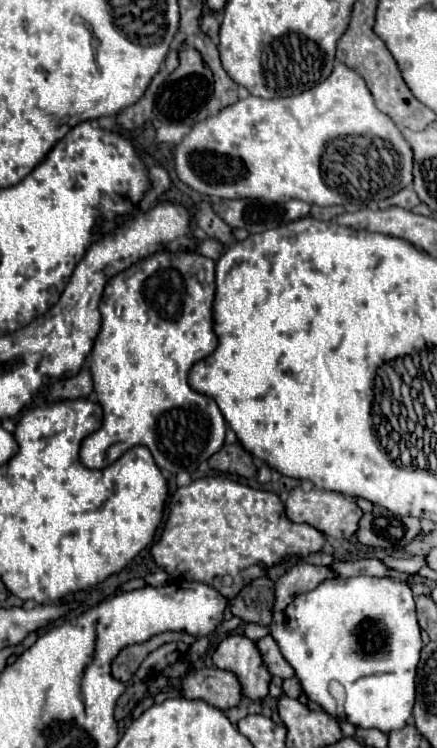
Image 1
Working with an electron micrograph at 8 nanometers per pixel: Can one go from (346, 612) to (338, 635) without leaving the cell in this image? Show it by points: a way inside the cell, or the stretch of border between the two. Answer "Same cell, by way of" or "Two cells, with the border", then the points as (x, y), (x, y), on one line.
Same cell, by way of (333, 620)

